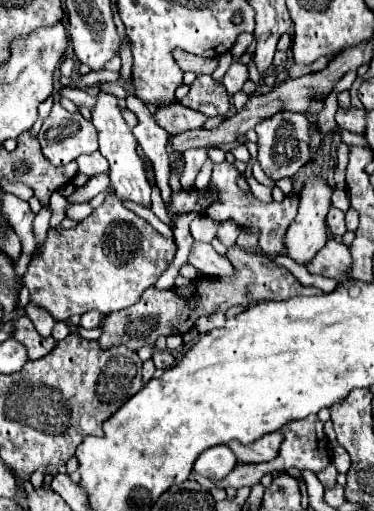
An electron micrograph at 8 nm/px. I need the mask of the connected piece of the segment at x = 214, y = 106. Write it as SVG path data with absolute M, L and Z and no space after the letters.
M200 75L190 85L190 93L180 99L184 107L196 109L206 117L224 117L230 109L230 97L226 87L214 81L210 75Z

